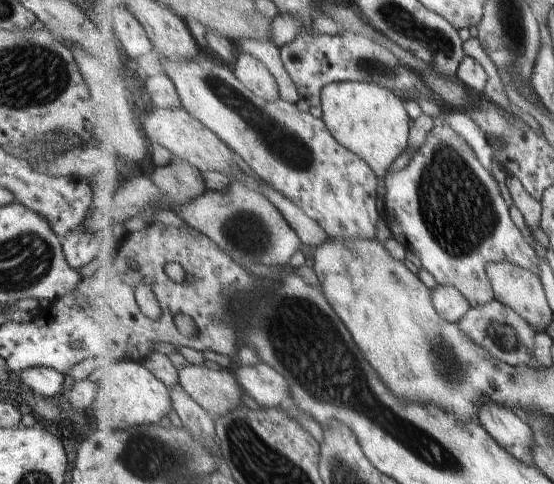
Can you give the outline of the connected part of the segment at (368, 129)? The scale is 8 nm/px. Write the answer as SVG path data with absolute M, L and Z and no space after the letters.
M352 81L330 83L322 89L321 110L321 118L333 137L364 159L375 171L377 180L385 177L395 159L410 147L413 122L405 102L380 85Z

